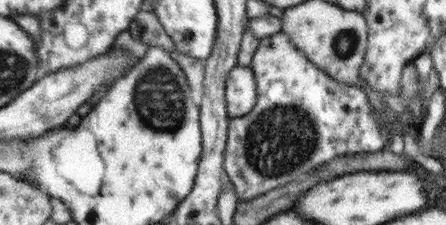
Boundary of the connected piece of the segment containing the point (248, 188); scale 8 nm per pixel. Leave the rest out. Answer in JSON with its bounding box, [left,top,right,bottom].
[223,32,391,201]

